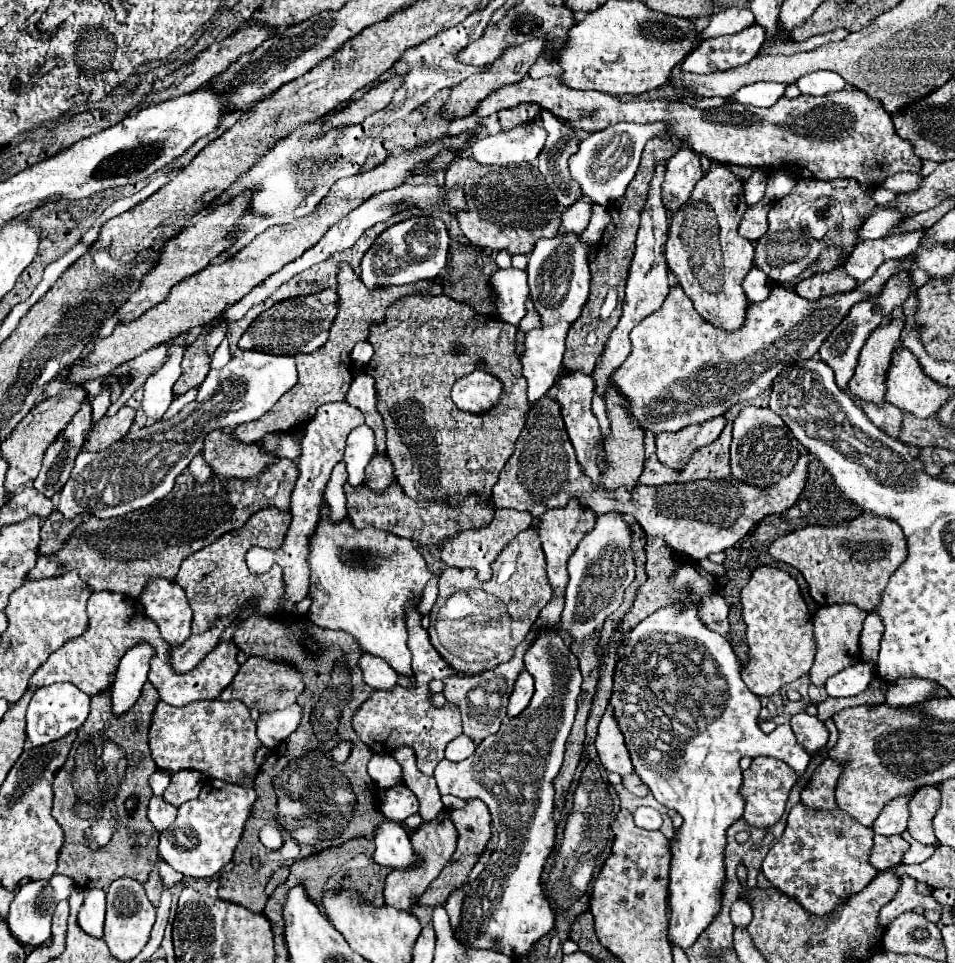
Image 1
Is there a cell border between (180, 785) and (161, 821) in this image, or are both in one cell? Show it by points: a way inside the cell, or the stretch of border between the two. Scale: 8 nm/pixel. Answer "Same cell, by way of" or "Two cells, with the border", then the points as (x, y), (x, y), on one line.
Two cells, with the border (160, 794), (164, 798), (164, 801), (167, 801), (168, 803), (170, 803), (170, 805), (174, 805), (174, 807), (177, 807), (178, 809)

